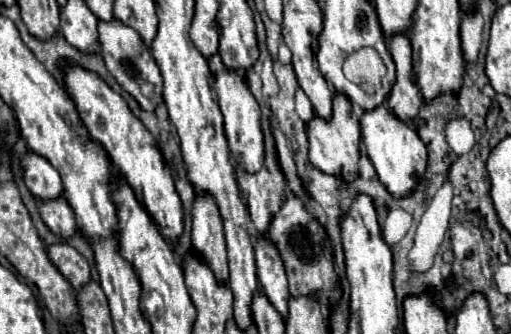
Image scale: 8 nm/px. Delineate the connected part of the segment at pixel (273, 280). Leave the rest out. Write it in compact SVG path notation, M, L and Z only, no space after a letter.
M261 236L255 244L255 260L257 260L259 284L265 288L269 302L285 318L287 316L287 300L289 300L287 276L285 276L285 268L283 268L283 260L279 256L279 250L265 236Z

